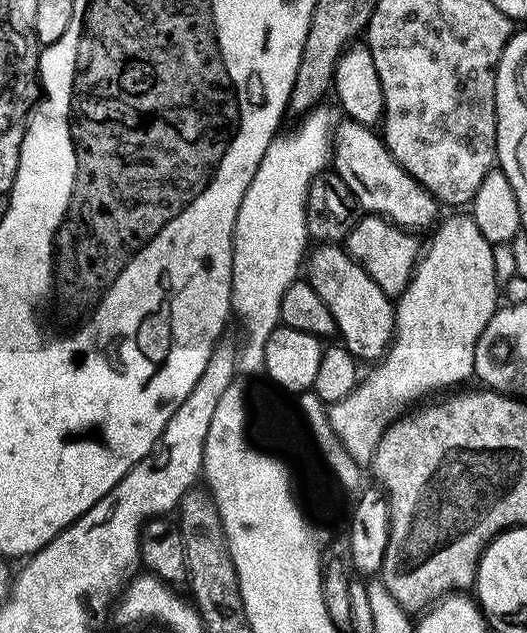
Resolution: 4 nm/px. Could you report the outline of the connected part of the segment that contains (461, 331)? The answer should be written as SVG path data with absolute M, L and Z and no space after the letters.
M471 213L452 214L445 219L443 217L435 232L429 248L427 245L416 261L412 279L395 301L396 335L392 337L388 351L380 357L375 366L369 367L372 368L369 372L367 369L366 375L357 384L356 389L346 394L342 402L327 405L330 426L334 434L342 442L350 458L354 458L354 462L361 466L371 465L380 435L395 408L400 408L410 400L434 391L435 388L448 388L451 384L460 384L463 380L473 379L474 346L478 346L478 338L482 330L486 330L486 322L490 322L498 307L496 301L498 281L492 253L494 246L483 238Z

